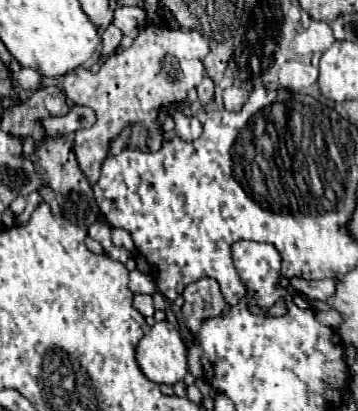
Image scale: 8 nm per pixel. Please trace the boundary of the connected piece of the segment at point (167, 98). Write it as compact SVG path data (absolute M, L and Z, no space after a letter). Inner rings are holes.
M147 25L139 31L133 45L117 55L109 55L97 73L75 69L65 75L65 95L75 105L87 105L97 113L97 123L91 129L75 133L73 149L87 181L95 185L103 159L107 159L109 143L119 137L127 125L143 125L149 133L157 133L159 111L173 107L186 99L189 89L197 87L205 77L203 59L209 53L209 43L197 31L169 31L167 27Z

